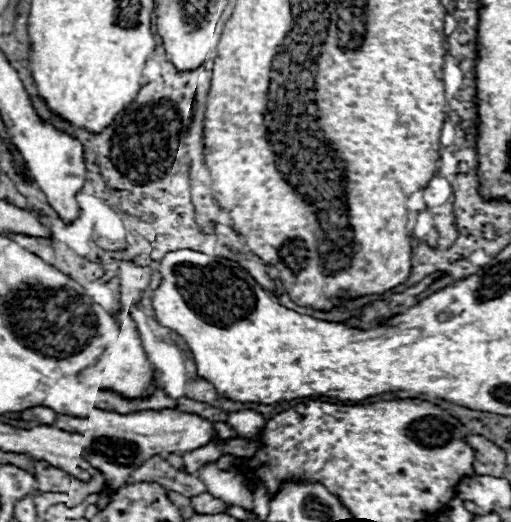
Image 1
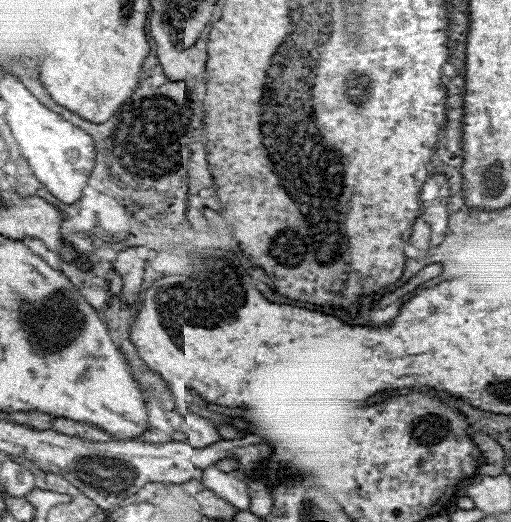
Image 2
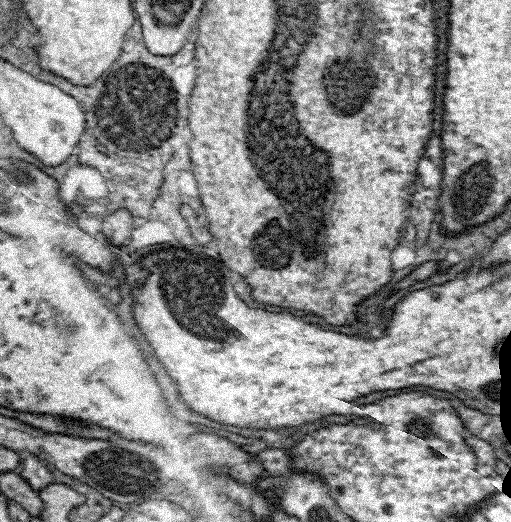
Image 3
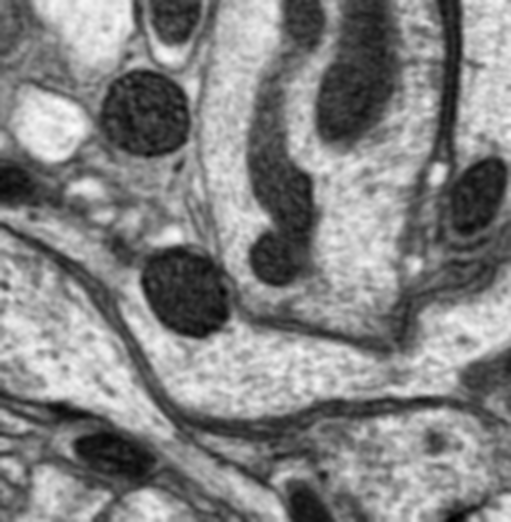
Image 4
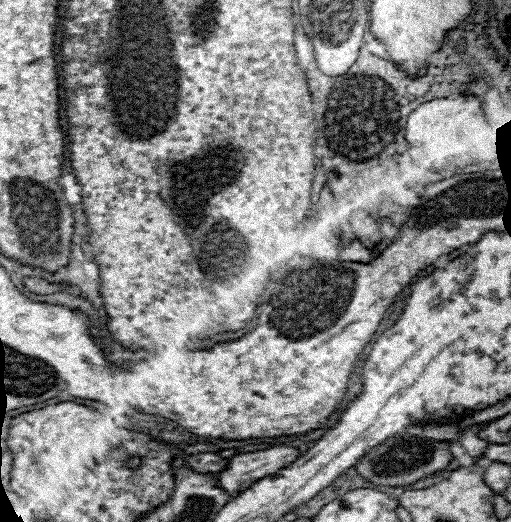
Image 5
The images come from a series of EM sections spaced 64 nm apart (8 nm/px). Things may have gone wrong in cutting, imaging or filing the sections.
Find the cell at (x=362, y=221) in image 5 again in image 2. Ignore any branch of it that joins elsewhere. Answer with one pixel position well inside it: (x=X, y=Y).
(x=132, y=268)

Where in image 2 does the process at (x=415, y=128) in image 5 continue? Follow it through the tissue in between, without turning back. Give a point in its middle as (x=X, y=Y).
(x=62, y=156)

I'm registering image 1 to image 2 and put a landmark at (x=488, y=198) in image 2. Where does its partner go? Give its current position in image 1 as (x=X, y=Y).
(x=498, y=201)

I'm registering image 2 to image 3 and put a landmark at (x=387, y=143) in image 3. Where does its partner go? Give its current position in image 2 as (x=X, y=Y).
(x=403, y=142)

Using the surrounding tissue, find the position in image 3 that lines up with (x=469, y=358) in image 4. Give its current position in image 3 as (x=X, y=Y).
(x=454, y=345)

